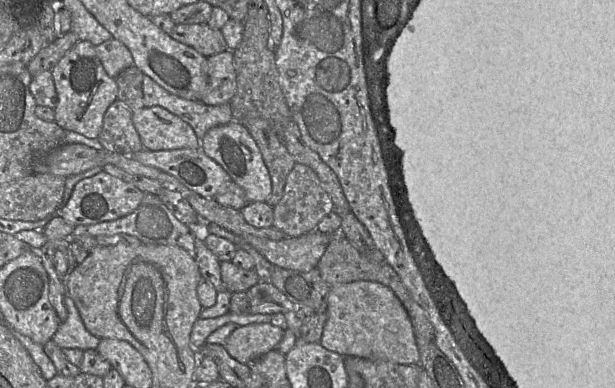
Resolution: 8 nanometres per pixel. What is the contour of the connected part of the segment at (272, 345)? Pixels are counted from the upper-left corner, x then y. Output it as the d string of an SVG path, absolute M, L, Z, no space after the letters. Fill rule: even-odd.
M270 323L238 326L226 339L223 347L241 364L249 365L272 350L277 350L284 330Z

